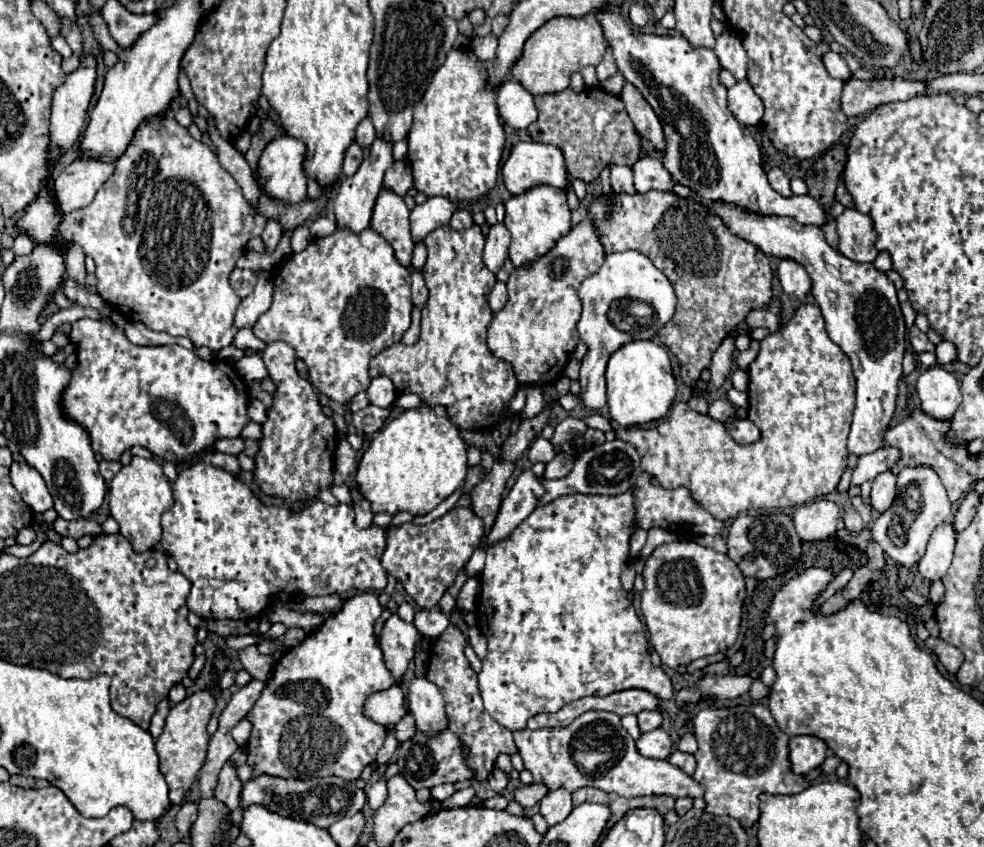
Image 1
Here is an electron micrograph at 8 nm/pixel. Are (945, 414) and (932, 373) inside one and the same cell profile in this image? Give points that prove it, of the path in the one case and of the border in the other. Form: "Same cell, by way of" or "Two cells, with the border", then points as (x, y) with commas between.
Same cell, by way of (940, 393)

